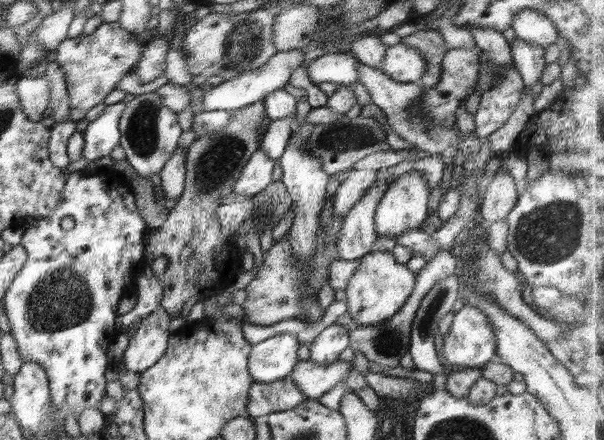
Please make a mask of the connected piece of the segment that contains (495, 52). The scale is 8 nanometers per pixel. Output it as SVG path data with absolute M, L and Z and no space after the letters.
M469 28L469 33L476 42L476 46L487 56L487 60L496 65L508 65L512 62L510 43L505 36L491 28Z

